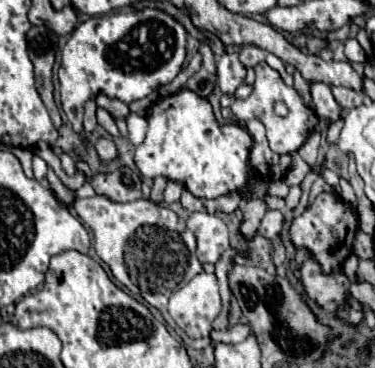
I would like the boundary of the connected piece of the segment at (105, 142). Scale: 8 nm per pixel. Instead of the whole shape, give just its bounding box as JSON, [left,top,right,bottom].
[95,137,117,163]

